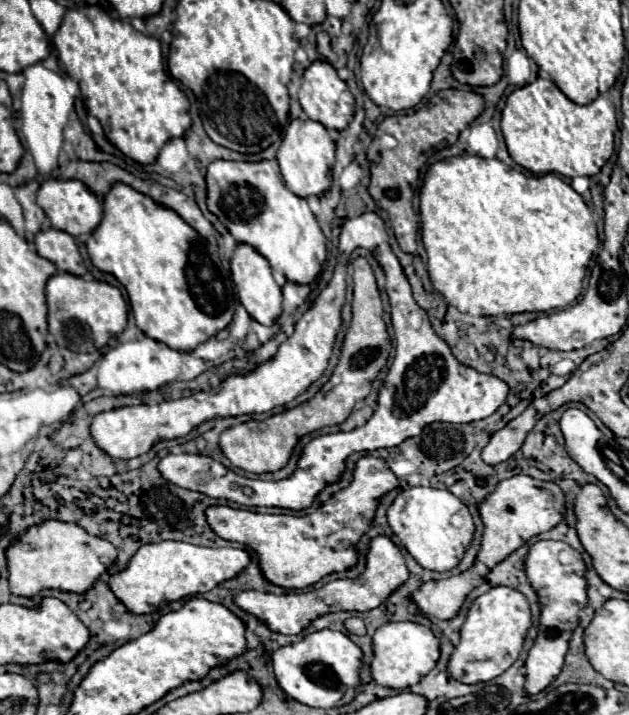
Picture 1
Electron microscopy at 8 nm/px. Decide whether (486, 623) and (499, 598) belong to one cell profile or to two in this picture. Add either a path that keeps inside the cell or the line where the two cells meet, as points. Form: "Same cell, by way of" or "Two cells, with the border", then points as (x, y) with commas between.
Same cell, by way of (497, 612)

